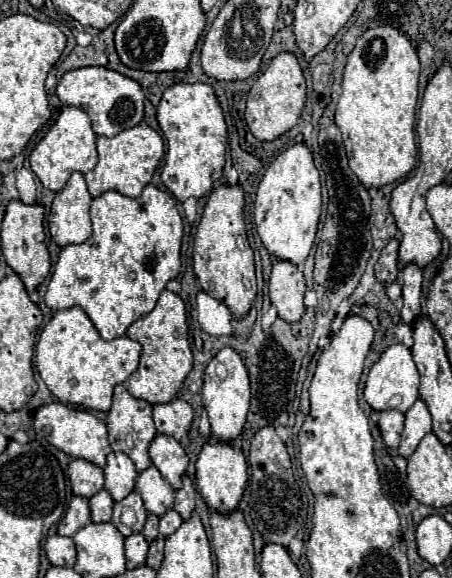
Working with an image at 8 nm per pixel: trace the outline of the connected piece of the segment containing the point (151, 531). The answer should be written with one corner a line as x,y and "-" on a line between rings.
147,515
147,523
143,527
143,537
147,539
147,543
153,543
157,539
157,523
159,523
159,517
155,515

